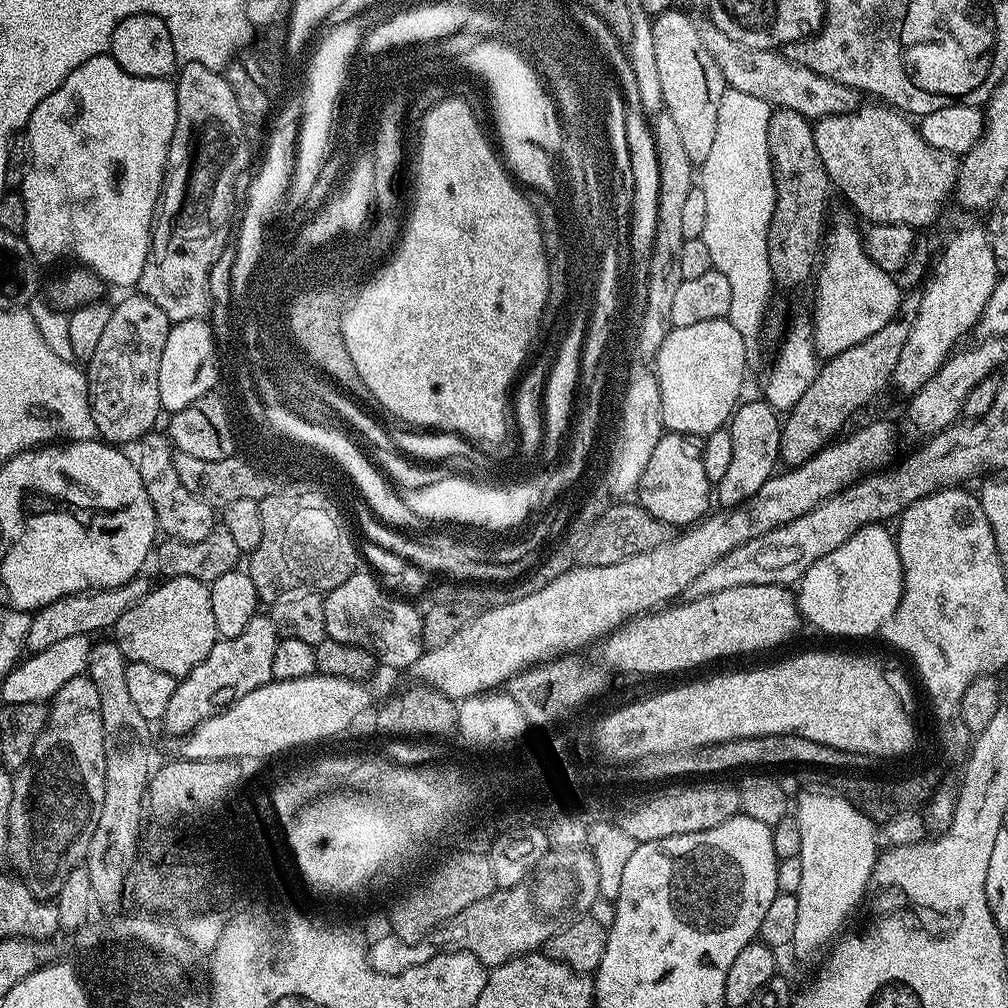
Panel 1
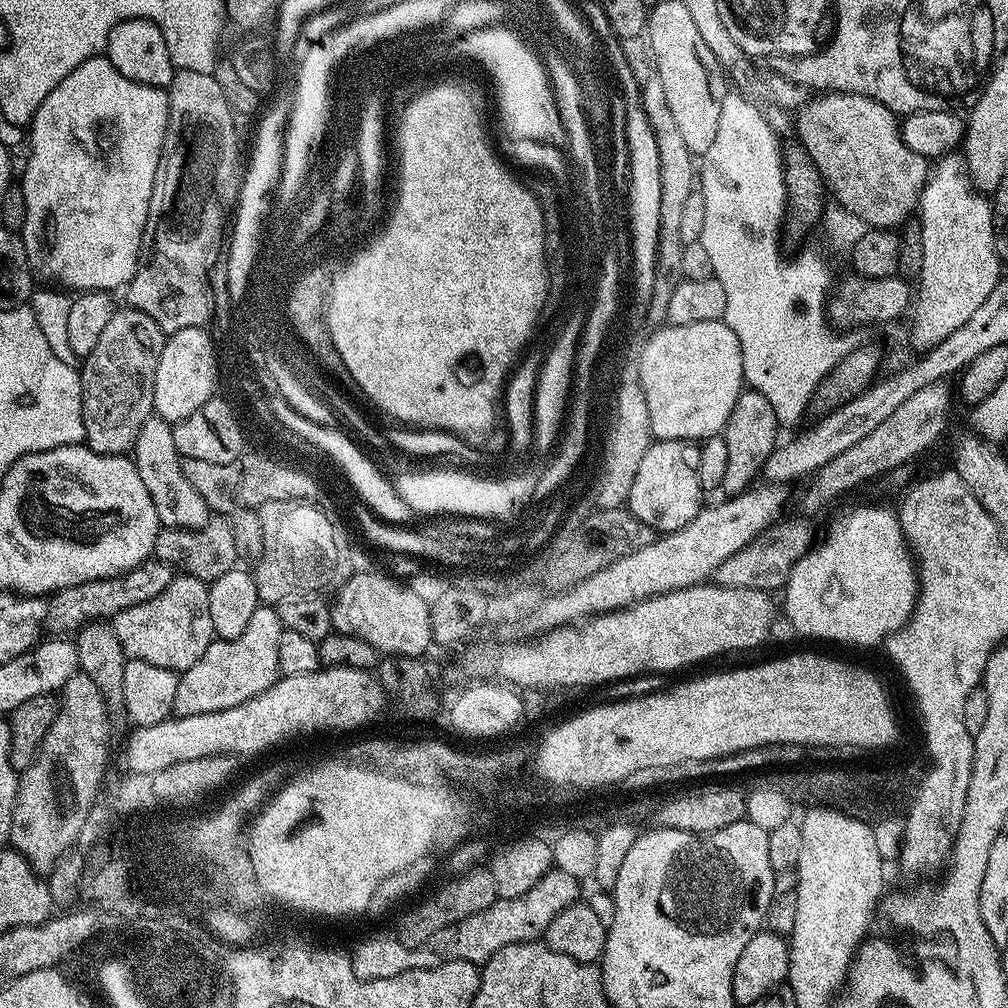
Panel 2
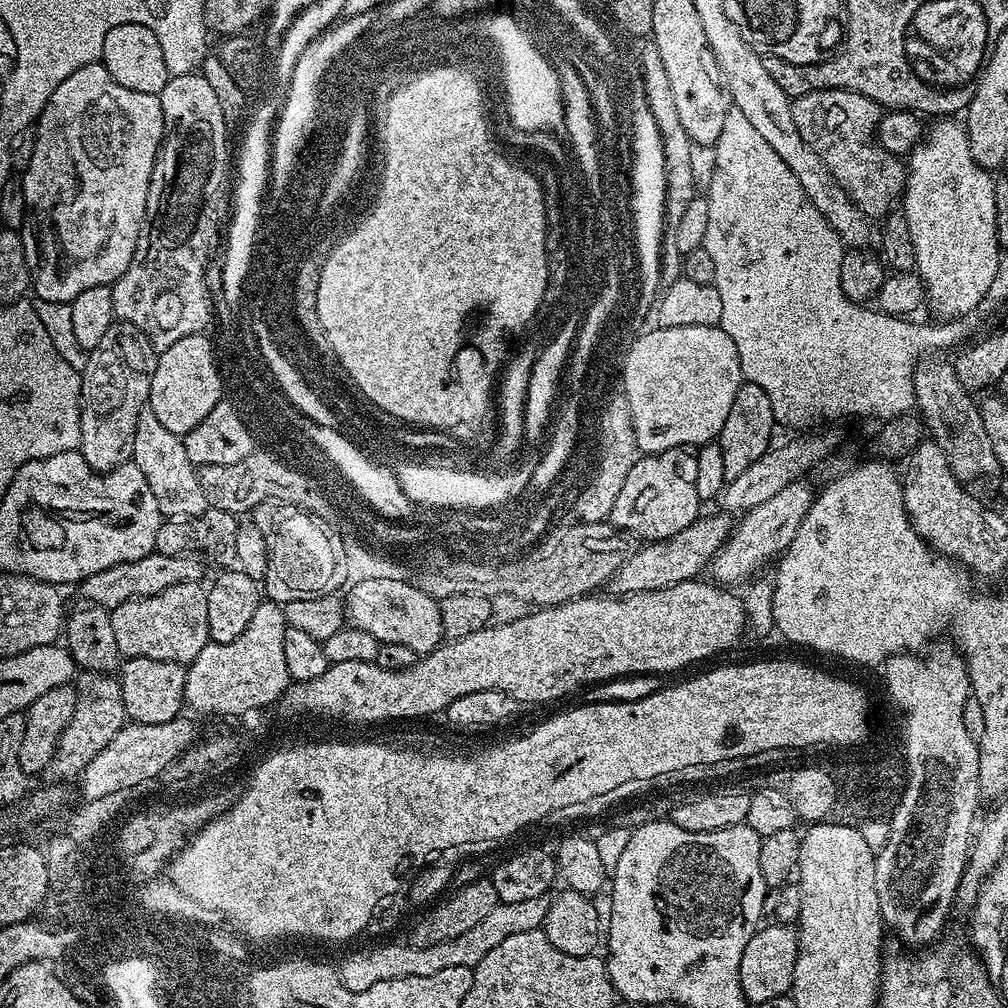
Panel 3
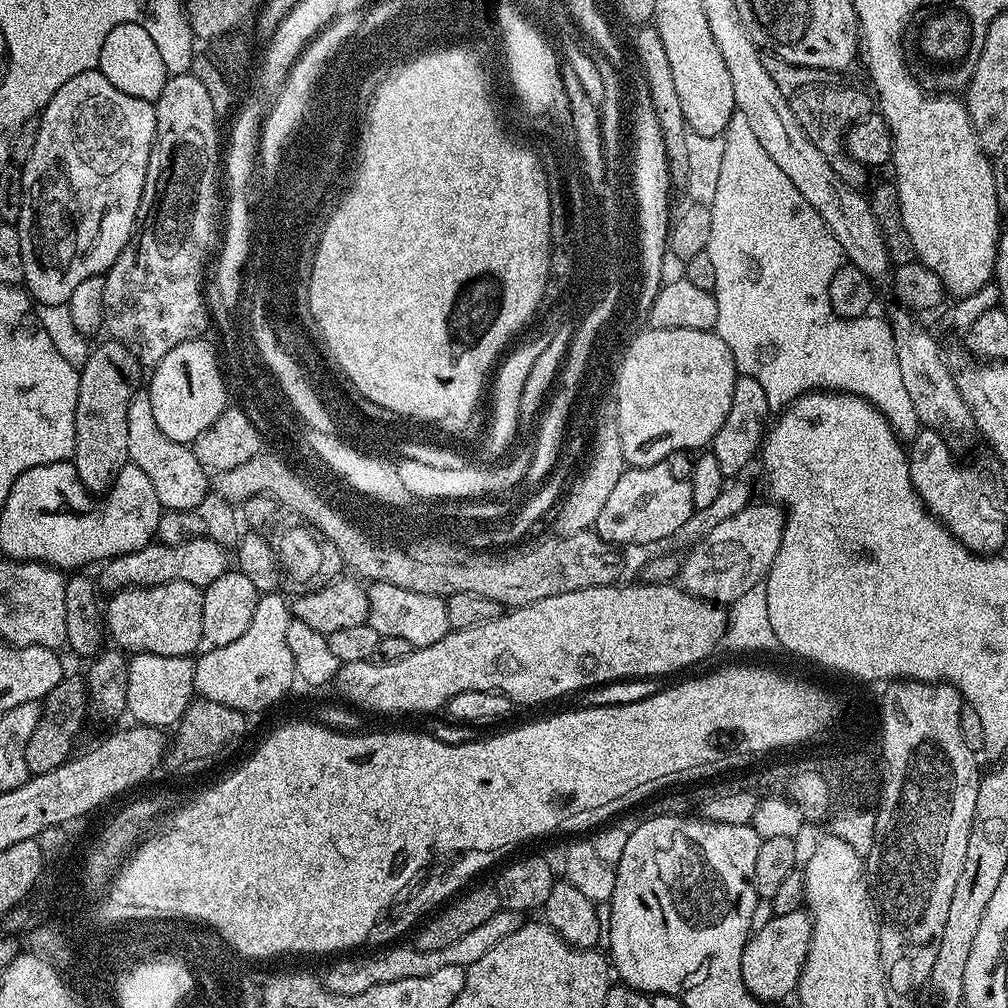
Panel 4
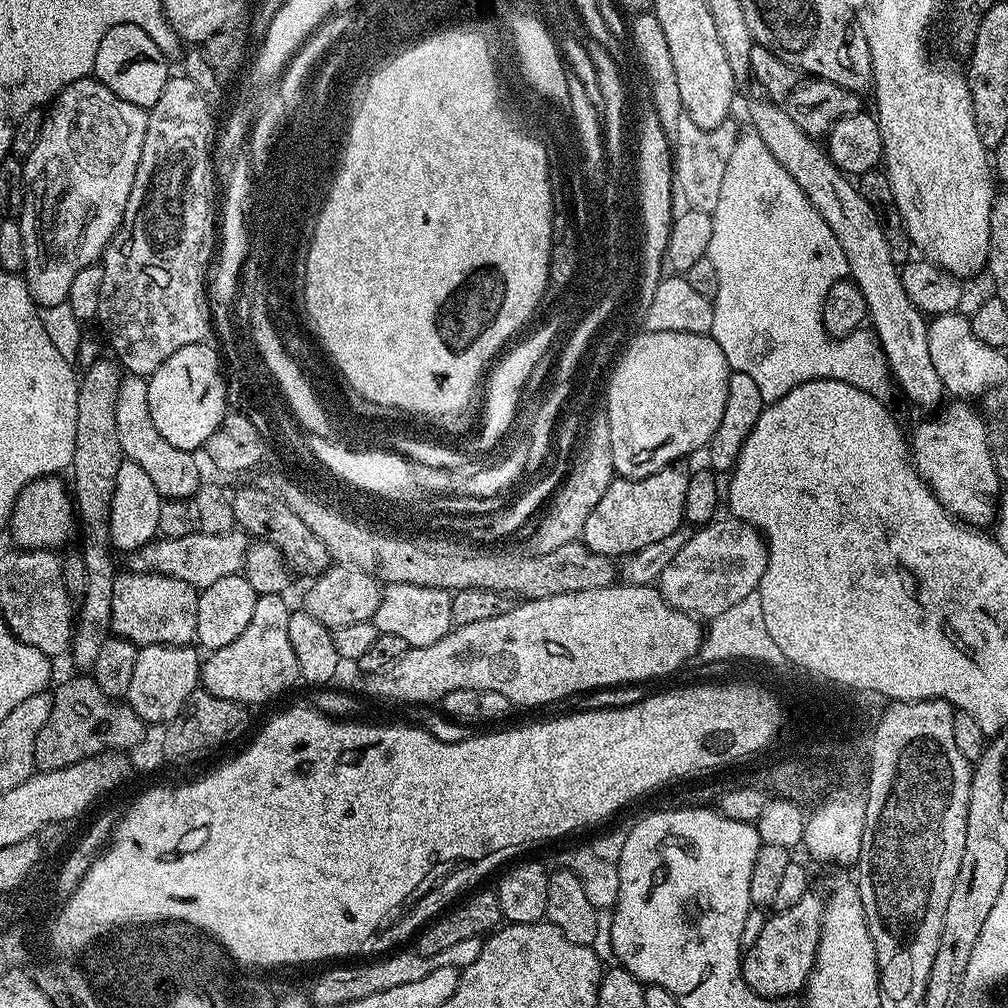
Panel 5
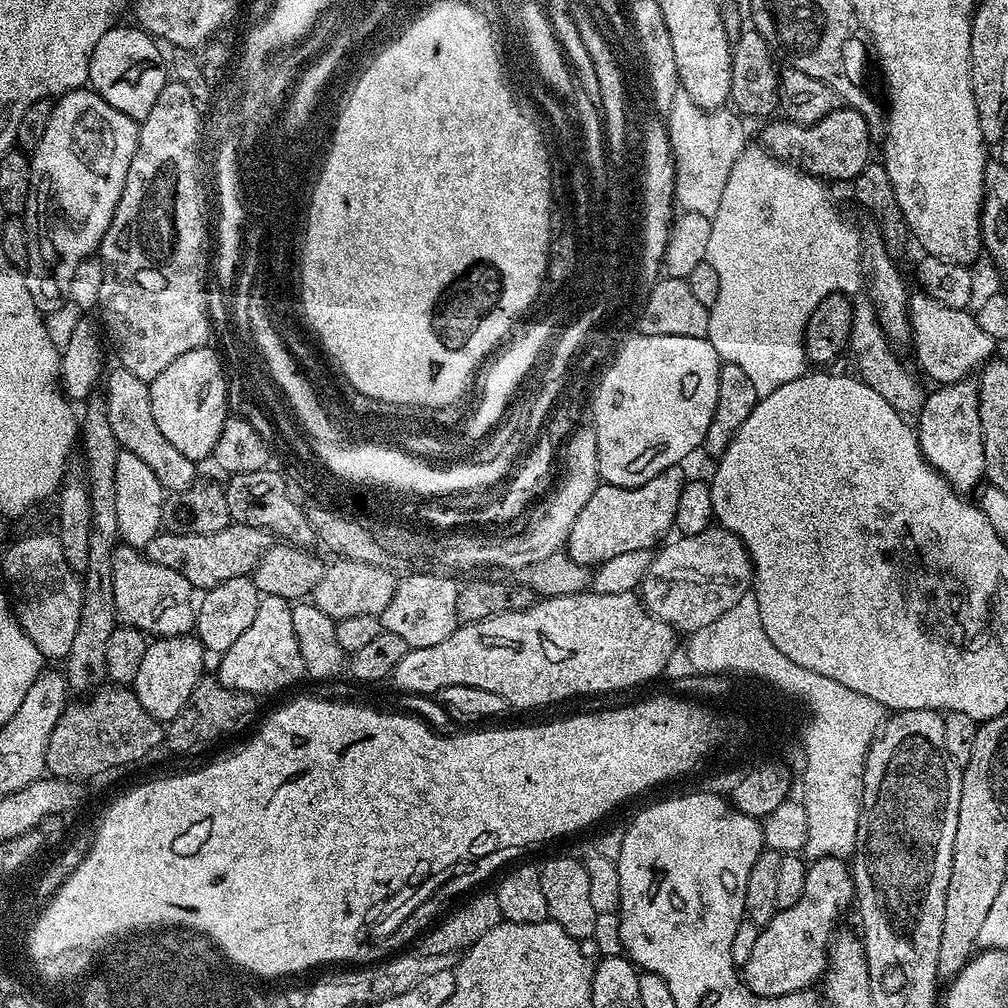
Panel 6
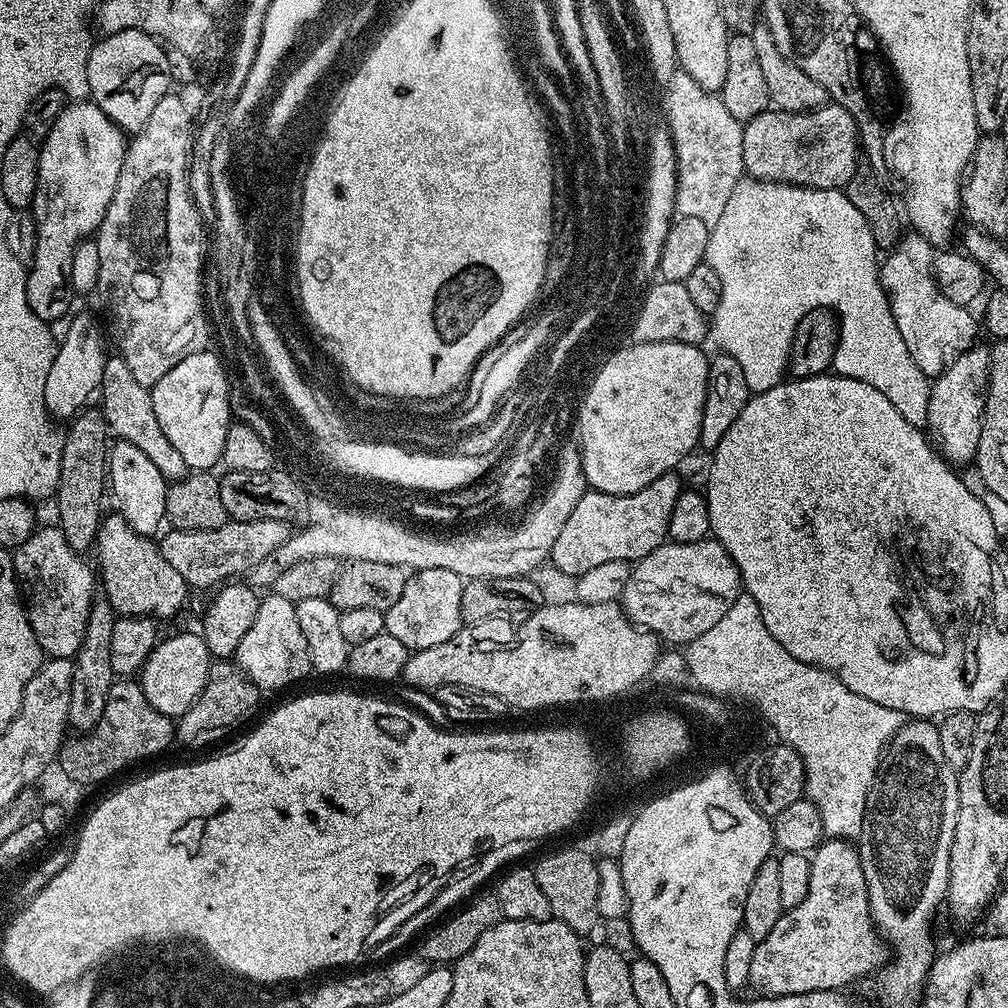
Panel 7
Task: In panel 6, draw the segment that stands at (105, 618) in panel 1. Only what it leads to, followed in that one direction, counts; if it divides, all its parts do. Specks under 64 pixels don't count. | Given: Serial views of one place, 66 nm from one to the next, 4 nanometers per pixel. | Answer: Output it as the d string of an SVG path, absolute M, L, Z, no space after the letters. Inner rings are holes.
M228 524L226 530L218 530L218 534L174 534L161 530L150 542L142 549L150 562L158 562L158 566L170 566L170 570L178 570L186 582L190 582L193 589L207 590L218 586L222 582L227 582L229 578L247 576L256 569L256 564L266 554L266 550L272 547L273 537L258 526L246 526L245 524Z

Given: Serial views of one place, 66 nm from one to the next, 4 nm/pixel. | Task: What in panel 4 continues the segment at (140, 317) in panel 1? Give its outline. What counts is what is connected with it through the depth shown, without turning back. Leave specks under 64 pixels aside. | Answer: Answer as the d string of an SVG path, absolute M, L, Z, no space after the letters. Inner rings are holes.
M115 338L105 339L105 344L95 345L88 355L88 360L79 369L80 385L78 386L78 406L76 407L76 455L74 463L82 486L93 494L107 493L112 483L118 478L124 465L129 463L126 446L126 410L138 391L136 383L140 380L142 365L127 343Z

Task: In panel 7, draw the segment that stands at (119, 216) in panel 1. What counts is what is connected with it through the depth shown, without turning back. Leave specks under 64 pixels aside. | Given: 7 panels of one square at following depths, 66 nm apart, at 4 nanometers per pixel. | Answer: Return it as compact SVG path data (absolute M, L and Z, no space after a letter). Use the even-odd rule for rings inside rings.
M72 102L58 114L58 122L50 126L42 143L39 145L40 161L38 162L38 186L34 190L30 209L36 223L36 249L28 274L28 301L30 310L38 314L38 318L51 321L66 315L69 297L60 296L60 291L68 284L70 266L74 258L74 250L82 240L89 239L99 229L102 218L110 206L110 198L114 198L114 186L118 186L118 174L124 165L126 151L126 133L102 110L91 102Z

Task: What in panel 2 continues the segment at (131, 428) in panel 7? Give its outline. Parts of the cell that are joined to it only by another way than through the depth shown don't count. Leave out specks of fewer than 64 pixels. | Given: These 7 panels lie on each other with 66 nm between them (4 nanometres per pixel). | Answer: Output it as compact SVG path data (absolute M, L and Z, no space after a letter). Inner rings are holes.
M153 414L140 427L134 459L138 475L142 478L146 491L150 493L150 502L154 502L154 510L158 510L158 518L163 527L201 528L210 519L210 509L206 506L202 494L198 494L198 490L194 490L190 482L186 482L186 474L182 474L182 458L174 446L172 425L168 421Z

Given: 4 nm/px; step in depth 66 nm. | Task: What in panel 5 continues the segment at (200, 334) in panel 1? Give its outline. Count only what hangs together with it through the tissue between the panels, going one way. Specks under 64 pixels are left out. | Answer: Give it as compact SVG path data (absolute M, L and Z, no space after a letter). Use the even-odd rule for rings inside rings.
M205 342L174 350L174 354L147 377L150 418L154 418L158 434L162 434L170 446L195 453L196 448L207 445L210 434L224 421L229 401L221 367L219 351Z

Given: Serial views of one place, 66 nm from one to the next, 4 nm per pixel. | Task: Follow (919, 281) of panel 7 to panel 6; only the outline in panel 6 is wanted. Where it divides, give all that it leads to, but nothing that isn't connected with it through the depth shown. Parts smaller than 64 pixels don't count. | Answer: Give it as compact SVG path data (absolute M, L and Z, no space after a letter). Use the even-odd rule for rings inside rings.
M916 290L909 295L908 317L912 323L910 348L916 351L916 360L921 368L919 371L925 377L928 375L933 385L953 384L965 379L972 374L968 372L975 373L993 359L995 352L992 351L998 348L997 341L992 340L982 326L978 326L971 311L942 306L942 302L930 298L925 292Z

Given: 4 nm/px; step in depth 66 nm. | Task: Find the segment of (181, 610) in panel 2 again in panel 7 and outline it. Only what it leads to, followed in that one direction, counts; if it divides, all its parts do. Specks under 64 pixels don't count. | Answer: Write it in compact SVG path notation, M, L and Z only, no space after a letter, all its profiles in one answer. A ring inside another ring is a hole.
M119 514L103 517L96 535L95 556L95 563L102 577L103 595L108 597L117 617L172 616L190 595L190 589L182 574L178 574L178 570L174 570L174 566L170 566L170 562L162 558L159 543L155 539L138 534Z

